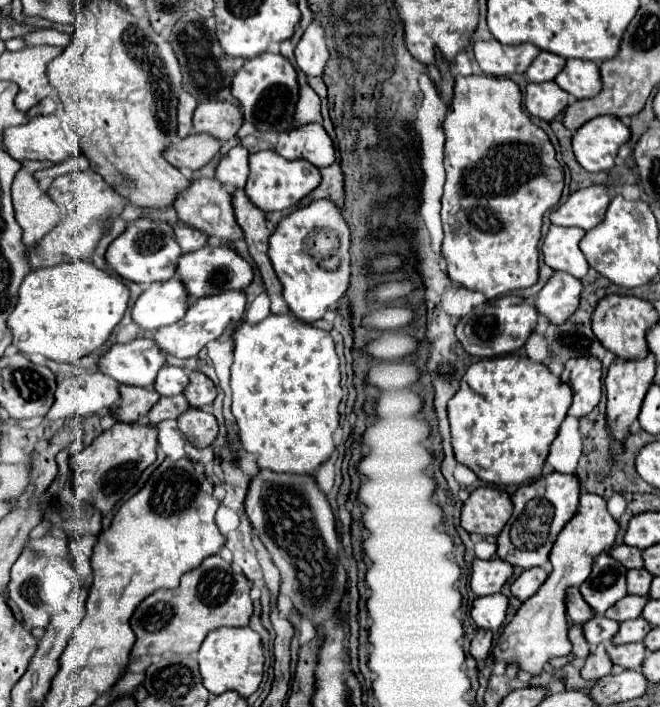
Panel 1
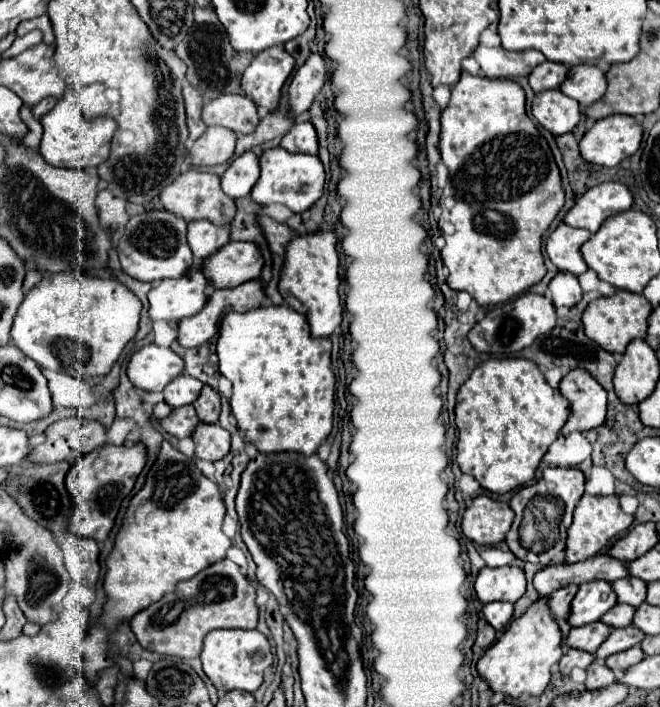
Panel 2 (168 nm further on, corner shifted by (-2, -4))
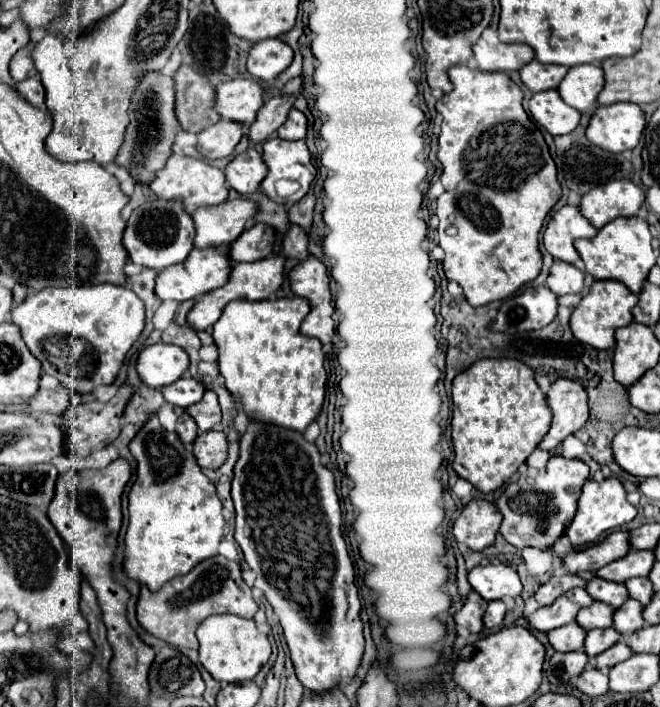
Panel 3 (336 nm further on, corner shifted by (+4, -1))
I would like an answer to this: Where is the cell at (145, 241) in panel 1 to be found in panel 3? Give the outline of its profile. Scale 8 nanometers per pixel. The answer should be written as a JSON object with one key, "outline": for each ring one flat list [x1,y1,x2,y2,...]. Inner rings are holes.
{"outline":[[156,199,156,201,142,203,138,209,132,211,124,229,122,245,128,251,128,259,132,263,160,273,166,267,182,263,188,257,188,253,194,249,192,245,194,235,196,231,194,231,192,217,184,211,184,207,178,201]]}

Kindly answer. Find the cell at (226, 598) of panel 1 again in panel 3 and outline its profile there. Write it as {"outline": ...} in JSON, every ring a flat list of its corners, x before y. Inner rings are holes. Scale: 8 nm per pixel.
{"outline":[[222,555,198,563,190,573,174,577,156,593,150,593,146,587,142,587,136,603,136,619,140,627,176,649,198,649,196,629,210,615,232,613,252,619,256,611,258,605,252,599,252,591,240,577,240,565]]}

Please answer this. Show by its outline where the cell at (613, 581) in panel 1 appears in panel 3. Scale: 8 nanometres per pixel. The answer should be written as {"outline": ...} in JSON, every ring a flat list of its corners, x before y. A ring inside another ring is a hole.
{"outline":[[578,587,578,589,572,589,568,593,564,593,560,599,556,599,550,607,542,607,538,609,536,613,528,615,526,619,530,621,530,625,538,631,552,631,556,627,562,627,562,625,568,625,572,621,576,621,576,613,582,609,582,607,588,607,592,605,596,599,592,599,588,595,586,589]]}

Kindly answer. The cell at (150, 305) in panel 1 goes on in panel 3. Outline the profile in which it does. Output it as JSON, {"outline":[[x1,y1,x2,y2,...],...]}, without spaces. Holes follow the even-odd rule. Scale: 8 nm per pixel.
{"outline":[[216,247,216,249,192,249,188,259,184,263,178,263,176,267,168,267,156,277,156,297,166,301,188,301,188,299,198,299,200,295,222,287,228,281,228,271,230,271,230,259,228,259,228,247]]}

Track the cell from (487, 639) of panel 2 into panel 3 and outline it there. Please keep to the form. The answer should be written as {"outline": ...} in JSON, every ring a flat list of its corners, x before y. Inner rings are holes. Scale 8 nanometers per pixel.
{"outline":[[472,591,472,593,466,597,464,607,462,607,460,611,456,611,456,615,454,615,456,623,462,625,462,627,466,627,466,629,468,629,470,633,474,633,474,635,480,633,482,627,484,627,482,617,484,617,486,605,488,605,488,603,486,603,476,591]]}

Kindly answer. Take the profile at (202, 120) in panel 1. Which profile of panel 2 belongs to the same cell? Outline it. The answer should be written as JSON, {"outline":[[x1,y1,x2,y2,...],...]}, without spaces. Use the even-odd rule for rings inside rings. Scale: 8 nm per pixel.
{"outline":[[220,94,202,108,202,120,208,126,224,126,236,134,248,134,258,126,254,100,246,94]]}

